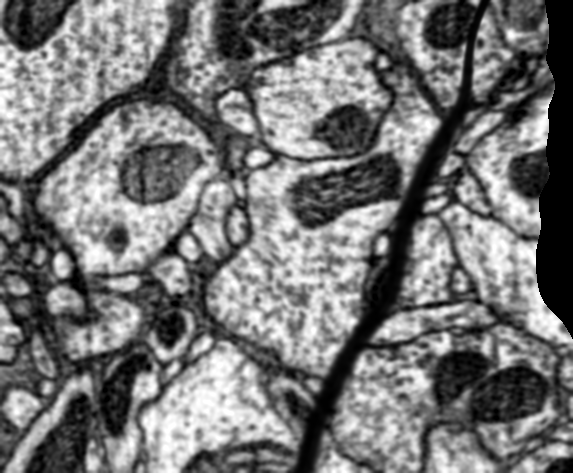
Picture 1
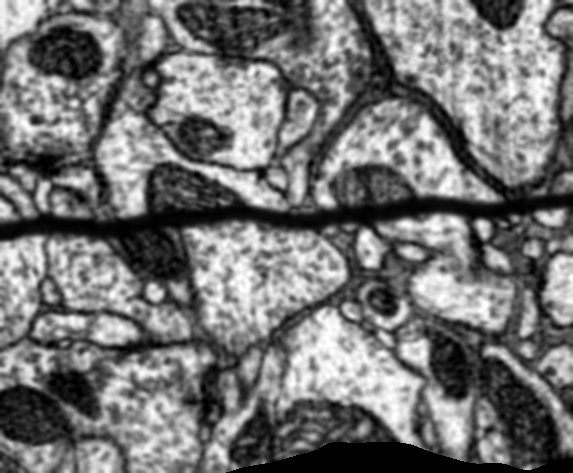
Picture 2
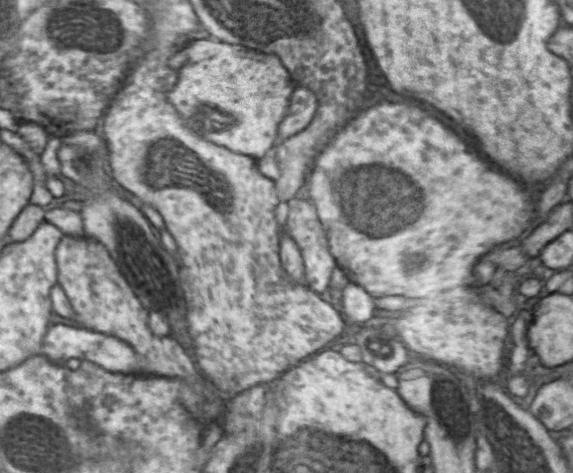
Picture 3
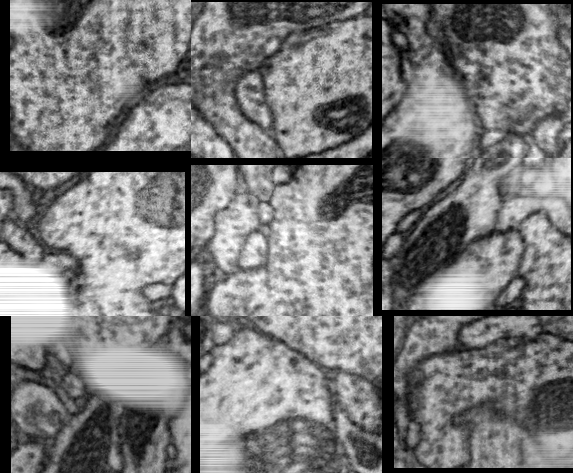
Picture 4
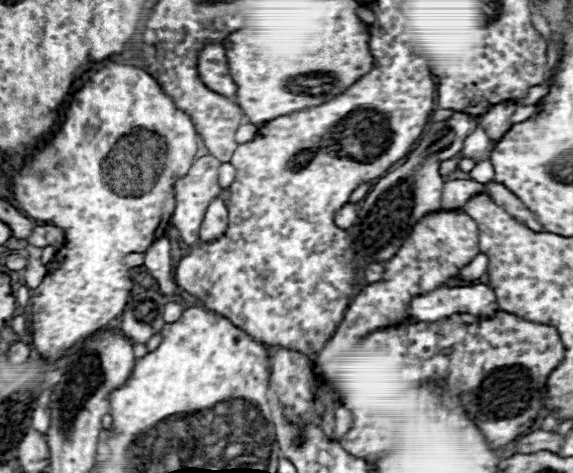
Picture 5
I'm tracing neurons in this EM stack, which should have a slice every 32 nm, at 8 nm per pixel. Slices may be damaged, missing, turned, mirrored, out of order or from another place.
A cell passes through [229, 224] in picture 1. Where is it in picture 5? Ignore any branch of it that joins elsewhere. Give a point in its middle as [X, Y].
[215, 221]

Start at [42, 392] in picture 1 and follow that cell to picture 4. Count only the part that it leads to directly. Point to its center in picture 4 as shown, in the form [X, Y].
[73, 387]

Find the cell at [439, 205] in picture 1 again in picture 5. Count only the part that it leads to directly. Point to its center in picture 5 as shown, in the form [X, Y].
[456, 191]

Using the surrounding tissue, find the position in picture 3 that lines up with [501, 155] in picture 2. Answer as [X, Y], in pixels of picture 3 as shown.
[519, 156]

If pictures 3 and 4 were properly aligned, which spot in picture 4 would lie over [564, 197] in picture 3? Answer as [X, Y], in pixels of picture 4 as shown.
[14, 212]

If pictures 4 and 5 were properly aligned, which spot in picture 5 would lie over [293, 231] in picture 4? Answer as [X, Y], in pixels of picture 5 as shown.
[253, 190]

